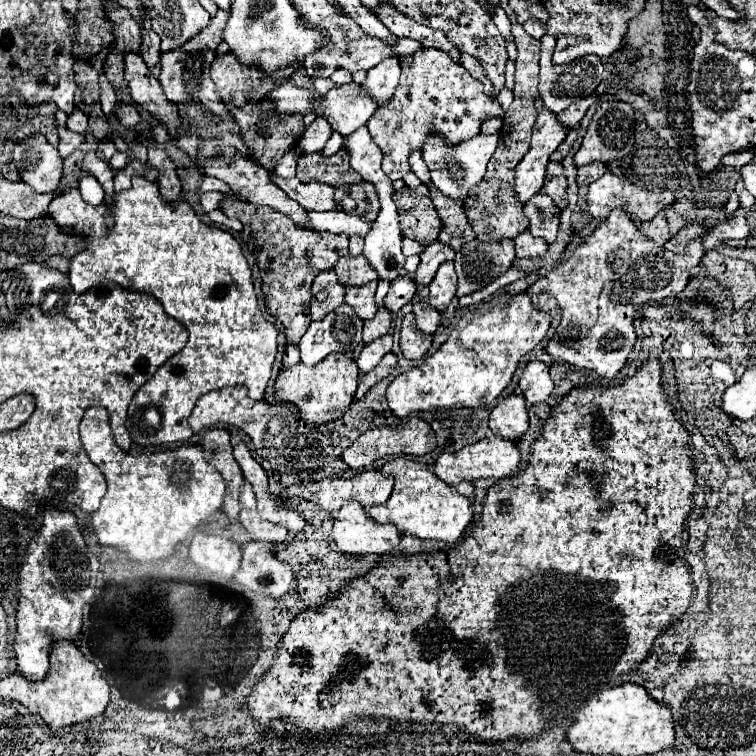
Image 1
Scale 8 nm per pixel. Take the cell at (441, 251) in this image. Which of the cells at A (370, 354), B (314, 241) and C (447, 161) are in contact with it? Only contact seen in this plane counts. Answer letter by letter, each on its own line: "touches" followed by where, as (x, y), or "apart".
A: apart
B: apart
C: apart

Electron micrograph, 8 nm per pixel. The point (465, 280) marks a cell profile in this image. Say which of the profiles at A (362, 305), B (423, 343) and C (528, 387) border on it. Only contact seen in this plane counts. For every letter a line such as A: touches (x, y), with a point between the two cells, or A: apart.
A: apart
B: apart
C: apart

